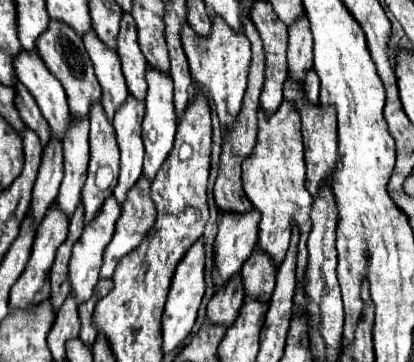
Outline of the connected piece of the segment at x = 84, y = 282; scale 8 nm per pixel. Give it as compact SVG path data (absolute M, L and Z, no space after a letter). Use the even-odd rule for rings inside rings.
M110 196L102 210L98 212L98 216L84 228L84 234L80 236L80 240L74 244L74 250L72 250L72 258L70 258L70 266L68 266L68 278L70 278L70 292L72 296L76 298L76 304L80 306L82 302L90 300L92 292L94 292L94 286L98 282L98 272L100 272L100 266L102 266L102 252L104 248L108 246L108 242L112 240L112 234L114 234L114 224L120 216L120 206L116 204L116 200Z

